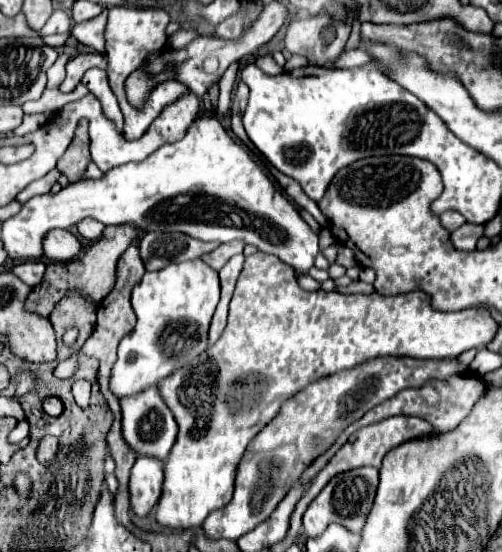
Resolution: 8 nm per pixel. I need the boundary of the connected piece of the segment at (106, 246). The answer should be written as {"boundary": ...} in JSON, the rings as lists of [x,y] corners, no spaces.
{"boundary":[[[111,225],[103,231],[101,239],[97,243],[93,243],[87,253],[69,263],[63,263],[63,261],[57,261],[57,263],[49,263],[47,265],[47,271],[45,271],[45,277],[43,281],[33,287],[33,291],[29,293],[27,297],[27,311],[33,311],[33,313],[39,313],[39,315],[49,315],[55,307],[55,303],[67,293],[67,289],[71,287],[77,287],[79,291],[85,291],[85,295],[89,295],[89,299],[93,303],[101,303],[101,299],[113,289],[115,285],[115,277],[117,277],[117,261],[119,257],[125,253],[125,249],[129,245],[133,245],[139,237],[139,229],[135,225]]]}

